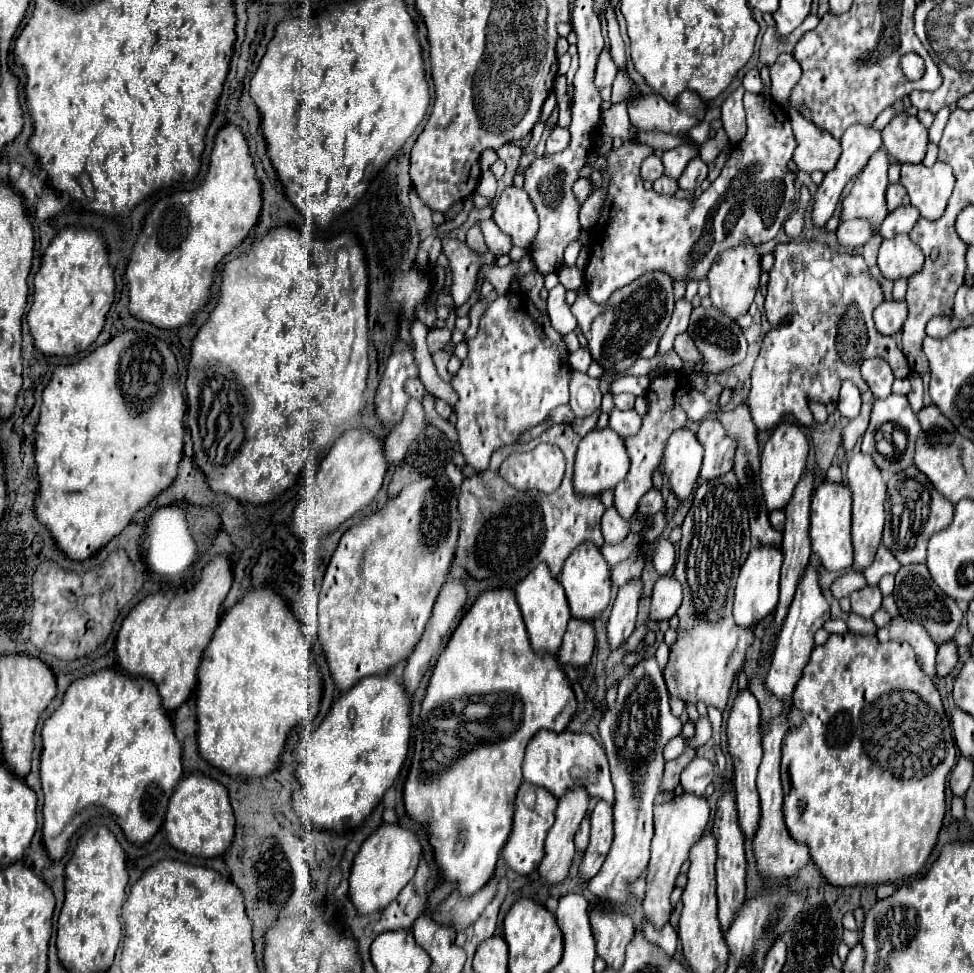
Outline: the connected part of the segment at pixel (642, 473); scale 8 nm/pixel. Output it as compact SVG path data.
M666 371L658 377L654 377L650 381L646 399L648 399L648 411L642 417L642 427L636 435L630 435L628 439L624 439L624 445L628 449L630 455L630 471L628 475L618 483L618 487L614 489L614 505L620 511L620 515L624 519L628 519L630 515L636 513L638 509L638 501L642 499L642 495L652 489L652 473L660 467L662 457L664 457L664 447L668 437L672 435L672 431L680 429L686 425L688 417L680 407L680 397L686 395L692 389L692 385L688 383L688 379L684 379L684 375L680 371Z

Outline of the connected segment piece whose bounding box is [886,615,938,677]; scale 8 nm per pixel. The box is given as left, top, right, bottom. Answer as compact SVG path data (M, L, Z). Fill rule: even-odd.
M898 615L898 617L894 617L890 621L886 631L888 631L888 639L902 639L902 641L910 643L914 653L916 653L916 659L918 659L922 671L928 673L930 677L936 675L936 671L934 671L934 659L936 659L938 647L936 647L936 643L932 643L932 639L924 631L924 627L920 627L918 623L912 623L908 619L902 619Z

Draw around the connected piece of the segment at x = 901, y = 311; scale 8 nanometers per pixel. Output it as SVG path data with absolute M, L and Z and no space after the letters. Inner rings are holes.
M884 301L874 311L874 325L882 335L894 335L902 329L902 323L908 315L904 301Z

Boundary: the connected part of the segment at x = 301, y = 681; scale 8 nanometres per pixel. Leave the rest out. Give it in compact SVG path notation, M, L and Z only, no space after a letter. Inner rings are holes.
M268 587L250 591L220 619L208 643L198 671L196 721L198 751L212 767L236 777L266 777L276 771L288 733L318 713L322 683L318 669L310 661L310 643L300 631L300 621L288 609L282 595Z

